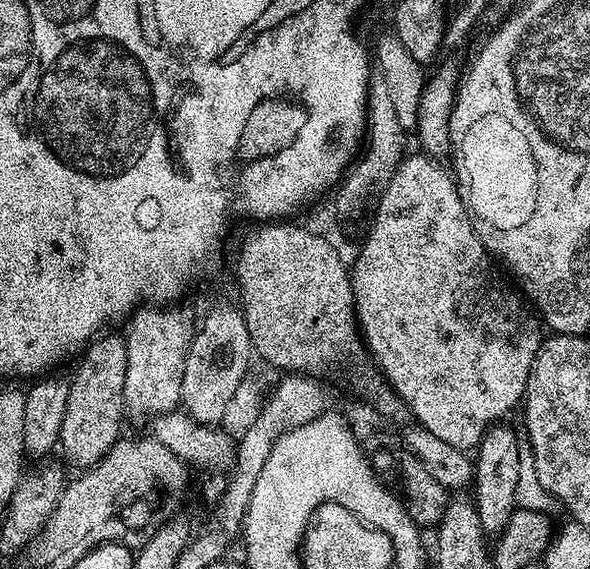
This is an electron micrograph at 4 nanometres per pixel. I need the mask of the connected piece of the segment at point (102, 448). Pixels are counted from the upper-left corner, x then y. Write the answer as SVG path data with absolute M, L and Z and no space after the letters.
M102 333L84 347L80 355L81 363L77 366L73 378L69 382L69 395L67 396L67 408L63 412L63 424L59 439L59 454L66 458L73 466L88 468L97 465L101 457L105 455L122 437L121 414L126 413L125 397L123 396L123 384L127 376L127 348L125 338L122 335Z

